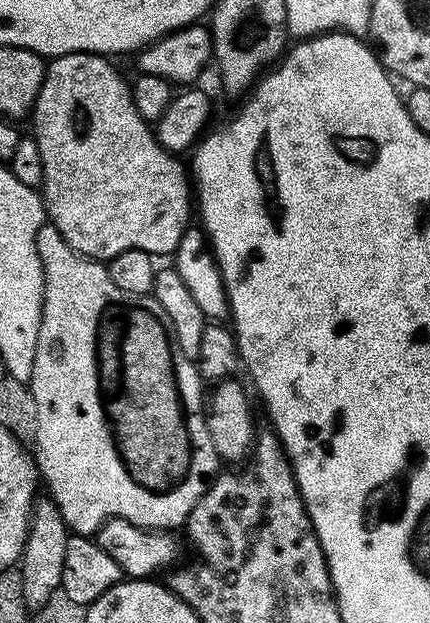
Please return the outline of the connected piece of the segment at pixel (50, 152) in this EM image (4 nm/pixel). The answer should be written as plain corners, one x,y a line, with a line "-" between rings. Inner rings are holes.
79,51
73,55
55,56
47,64
42,89
38,93
35,105
30,113
30,120
34,131
33,138
38,141
38,149
41,150
43,165
43,185
40,188
41,198
44,200
44,212
59,231
59,235
72,249
88,259
106,263
113,259
118,253
125,252
126,249
142,249
154,257
160,255
168,256
173,254
181,240
182,233
189,226
190,205
192,201
192,187
188,176
187,168
177,160
171,152
165,150
157,141
153,128
145,122
140,113
136,110
133,103
132,89
129,80
123,79
114,68
111,67
109,60
103,55
90,55
86,51

